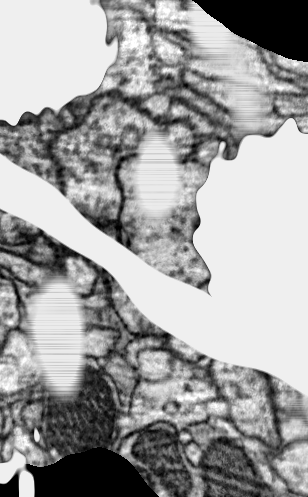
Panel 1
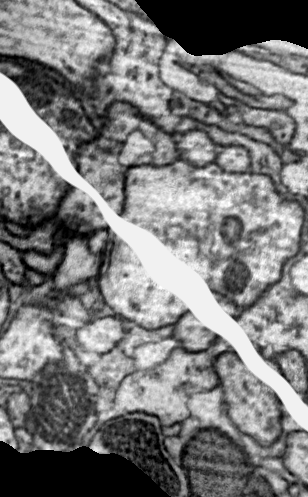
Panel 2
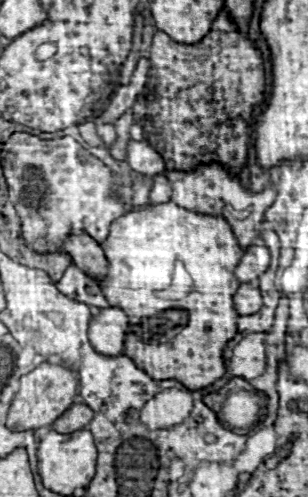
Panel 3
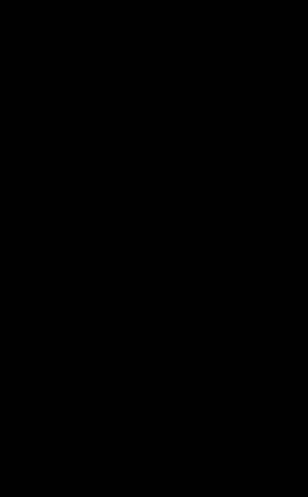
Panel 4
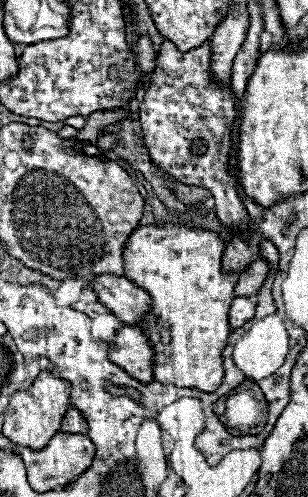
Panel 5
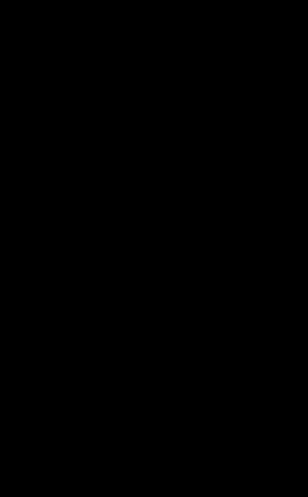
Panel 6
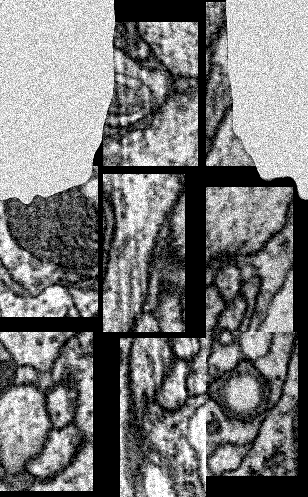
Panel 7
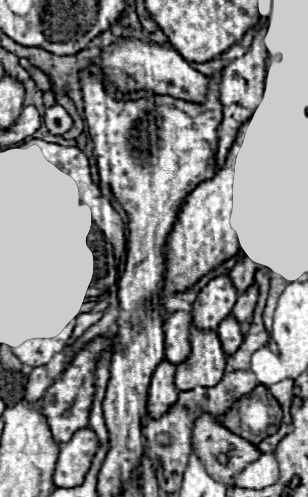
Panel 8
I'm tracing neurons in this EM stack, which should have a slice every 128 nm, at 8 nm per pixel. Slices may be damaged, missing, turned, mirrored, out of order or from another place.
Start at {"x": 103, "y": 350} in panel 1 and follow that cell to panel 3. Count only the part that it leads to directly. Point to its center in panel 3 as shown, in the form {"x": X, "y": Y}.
{"x": 86, "y": 253}

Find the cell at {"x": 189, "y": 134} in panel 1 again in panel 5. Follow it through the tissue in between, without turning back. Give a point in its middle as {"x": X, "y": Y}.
{"x": 252, "y": 279}

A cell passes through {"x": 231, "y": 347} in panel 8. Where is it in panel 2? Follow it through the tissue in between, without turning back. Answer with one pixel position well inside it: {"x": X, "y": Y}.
{"x": 233, "y": 158}

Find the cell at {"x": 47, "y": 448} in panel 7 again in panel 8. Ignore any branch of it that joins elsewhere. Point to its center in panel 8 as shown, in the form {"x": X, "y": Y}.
{"x": 75, "y": 461}

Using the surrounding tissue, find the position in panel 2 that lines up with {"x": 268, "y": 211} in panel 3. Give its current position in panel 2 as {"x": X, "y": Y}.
{"x": 158, "y": 121}

